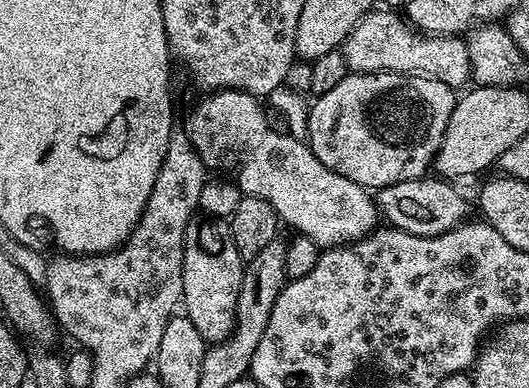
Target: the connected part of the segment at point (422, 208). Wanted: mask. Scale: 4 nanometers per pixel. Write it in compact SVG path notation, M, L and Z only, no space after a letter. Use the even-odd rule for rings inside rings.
M423 177L412 181L396 181L396 185L379 187L376 191L379 216L389 226L404 233L428 237L452 230L467 222L470 207L466 199L457 191L453 182L441 177Z

